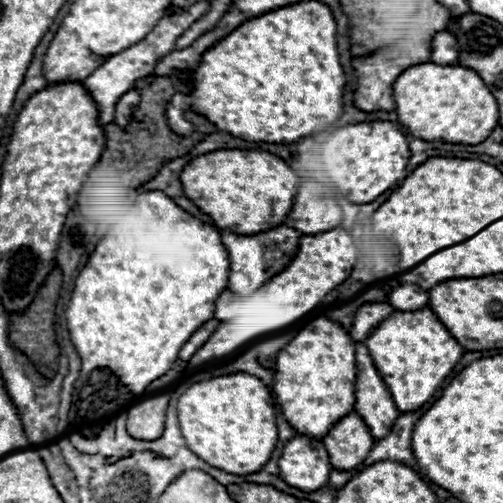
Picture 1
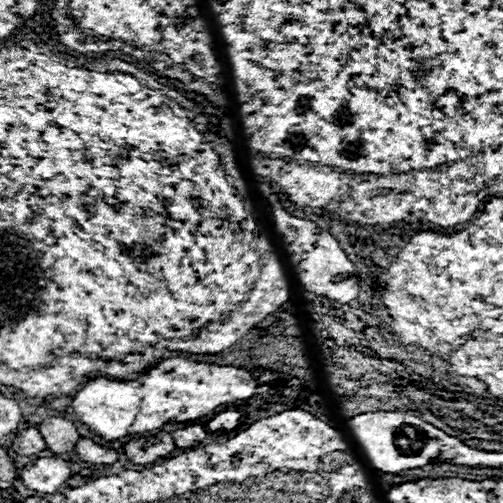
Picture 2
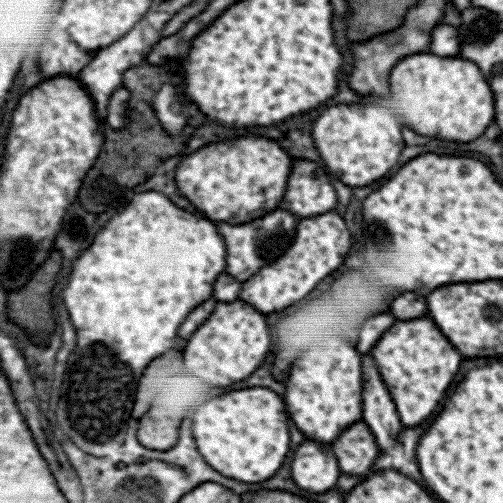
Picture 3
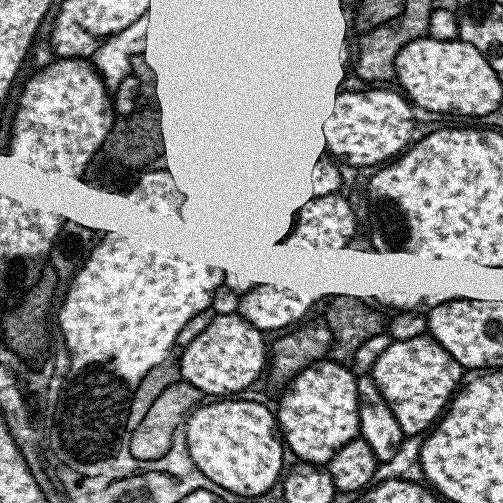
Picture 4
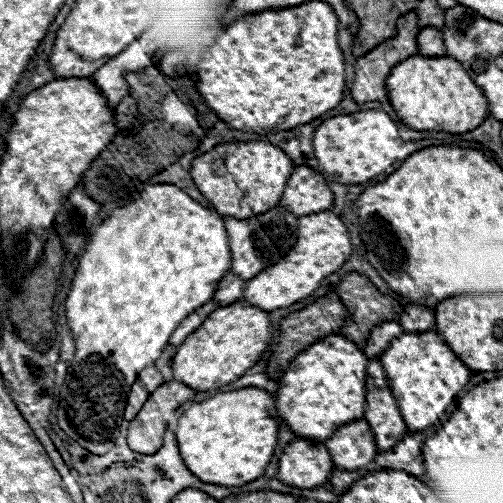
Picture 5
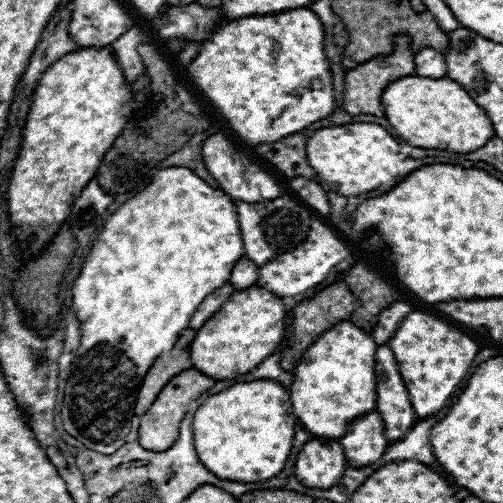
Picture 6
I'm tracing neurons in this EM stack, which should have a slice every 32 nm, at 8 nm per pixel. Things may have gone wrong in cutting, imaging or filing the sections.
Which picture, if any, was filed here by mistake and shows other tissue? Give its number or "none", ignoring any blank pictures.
2

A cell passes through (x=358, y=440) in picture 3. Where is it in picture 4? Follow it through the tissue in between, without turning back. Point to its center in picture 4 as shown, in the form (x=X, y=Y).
(x=354, y=465)

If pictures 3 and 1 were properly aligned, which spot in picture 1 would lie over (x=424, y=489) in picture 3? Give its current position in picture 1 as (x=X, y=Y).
(x=419, y=476)

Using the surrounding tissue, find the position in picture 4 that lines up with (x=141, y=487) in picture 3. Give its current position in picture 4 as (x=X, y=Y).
(x=133, y=499)

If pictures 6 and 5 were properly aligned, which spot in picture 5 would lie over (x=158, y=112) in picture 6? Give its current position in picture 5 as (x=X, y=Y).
(x=147, y=131)

